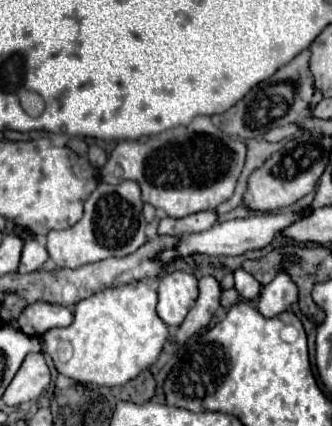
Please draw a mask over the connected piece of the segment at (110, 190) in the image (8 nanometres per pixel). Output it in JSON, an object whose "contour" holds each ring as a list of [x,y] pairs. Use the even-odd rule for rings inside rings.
{"contour":[[[124,180],[116,186],[100,182],[84,202],[82,220],[66,230],[50,230],[46,236],[46,248],[58,268],[80,268],[98,260],[134,254],[142,244],[146,244],[146,240],[146,220],[142,216],[140,188],[138,184]]]}

